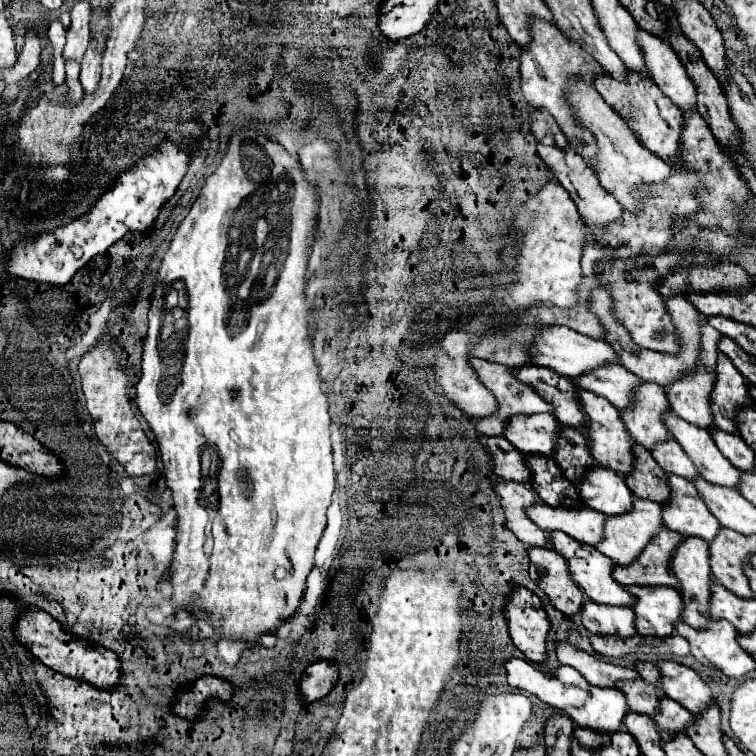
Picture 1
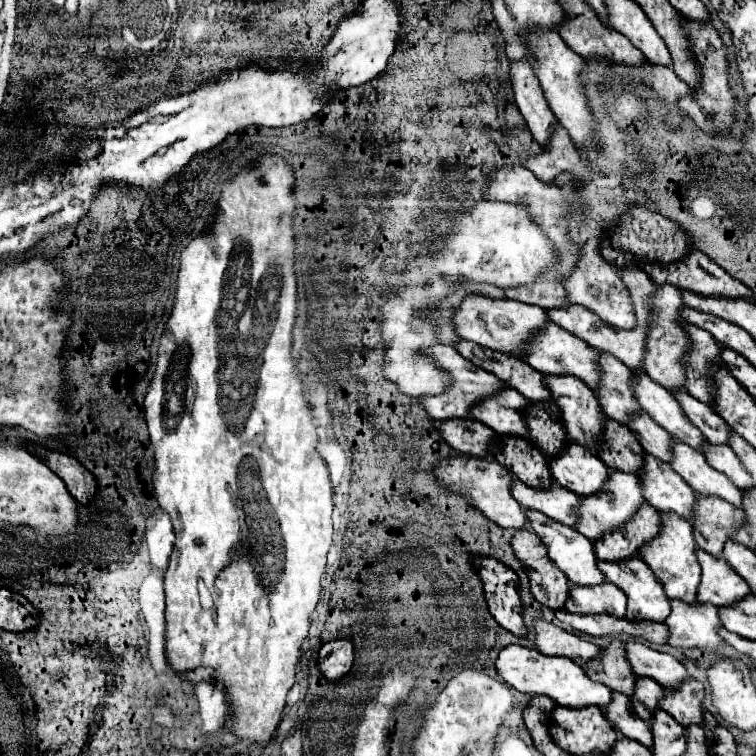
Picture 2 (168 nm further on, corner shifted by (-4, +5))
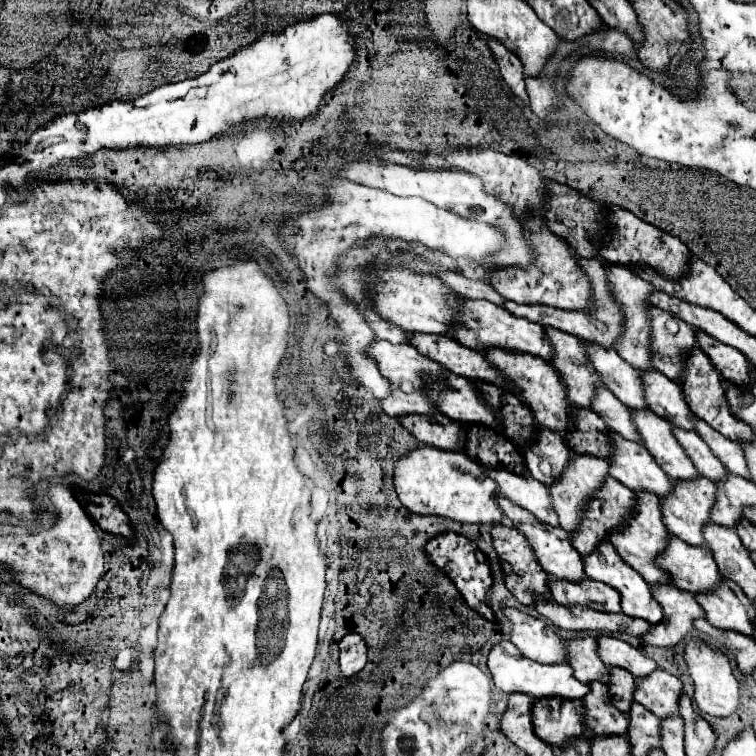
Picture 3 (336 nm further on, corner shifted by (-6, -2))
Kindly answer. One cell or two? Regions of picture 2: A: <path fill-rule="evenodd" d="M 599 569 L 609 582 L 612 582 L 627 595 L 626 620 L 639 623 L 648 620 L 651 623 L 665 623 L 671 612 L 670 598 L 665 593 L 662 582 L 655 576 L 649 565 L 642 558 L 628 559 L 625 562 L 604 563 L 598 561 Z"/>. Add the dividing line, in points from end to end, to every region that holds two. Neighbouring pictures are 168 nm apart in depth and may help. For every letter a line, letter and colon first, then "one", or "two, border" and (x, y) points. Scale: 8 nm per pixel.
A: one

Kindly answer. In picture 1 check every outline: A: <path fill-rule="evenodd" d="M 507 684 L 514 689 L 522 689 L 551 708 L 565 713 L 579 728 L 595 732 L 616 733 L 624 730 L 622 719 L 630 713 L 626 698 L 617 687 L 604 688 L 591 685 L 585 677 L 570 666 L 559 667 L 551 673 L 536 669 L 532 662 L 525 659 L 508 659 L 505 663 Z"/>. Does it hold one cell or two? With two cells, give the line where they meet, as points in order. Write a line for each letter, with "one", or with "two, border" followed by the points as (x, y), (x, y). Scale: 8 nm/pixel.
A: one

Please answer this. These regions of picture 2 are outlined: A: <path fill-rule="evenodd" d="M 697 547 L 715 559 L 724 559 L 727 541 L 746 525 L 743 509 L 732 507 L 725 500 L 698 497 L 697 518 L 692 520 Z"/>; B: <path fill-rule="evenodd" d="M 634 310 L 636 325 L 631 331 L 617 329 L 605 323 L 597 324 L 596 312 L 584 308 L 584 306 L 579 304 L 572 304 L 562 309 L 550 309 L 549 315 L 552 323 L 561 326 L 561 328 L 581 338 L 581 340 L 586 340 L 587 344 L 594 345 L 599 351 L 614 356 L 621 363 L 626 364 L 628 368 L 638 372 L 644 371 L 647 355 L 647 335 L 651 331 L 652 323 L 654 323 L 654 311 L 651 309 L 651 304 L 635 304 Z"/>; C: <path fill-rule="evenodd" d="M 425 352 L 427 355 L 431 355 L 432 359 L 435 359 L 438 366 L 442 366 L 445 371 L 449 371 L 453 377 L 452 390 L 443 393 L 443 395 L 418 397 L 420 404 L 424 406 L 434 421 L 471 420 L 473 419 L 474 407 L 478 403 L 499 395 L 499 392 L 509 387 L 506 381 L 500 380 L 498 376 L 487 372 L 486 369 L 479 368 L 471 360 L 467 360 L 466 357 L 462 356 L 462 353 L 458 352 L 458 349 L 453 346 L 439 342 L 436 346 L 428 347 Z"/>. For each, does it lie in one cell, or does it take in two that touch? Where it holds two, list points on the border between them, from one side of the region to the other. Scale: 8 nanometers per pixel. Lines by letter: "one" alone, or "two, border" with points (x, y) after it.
A: one
B: one
C: one

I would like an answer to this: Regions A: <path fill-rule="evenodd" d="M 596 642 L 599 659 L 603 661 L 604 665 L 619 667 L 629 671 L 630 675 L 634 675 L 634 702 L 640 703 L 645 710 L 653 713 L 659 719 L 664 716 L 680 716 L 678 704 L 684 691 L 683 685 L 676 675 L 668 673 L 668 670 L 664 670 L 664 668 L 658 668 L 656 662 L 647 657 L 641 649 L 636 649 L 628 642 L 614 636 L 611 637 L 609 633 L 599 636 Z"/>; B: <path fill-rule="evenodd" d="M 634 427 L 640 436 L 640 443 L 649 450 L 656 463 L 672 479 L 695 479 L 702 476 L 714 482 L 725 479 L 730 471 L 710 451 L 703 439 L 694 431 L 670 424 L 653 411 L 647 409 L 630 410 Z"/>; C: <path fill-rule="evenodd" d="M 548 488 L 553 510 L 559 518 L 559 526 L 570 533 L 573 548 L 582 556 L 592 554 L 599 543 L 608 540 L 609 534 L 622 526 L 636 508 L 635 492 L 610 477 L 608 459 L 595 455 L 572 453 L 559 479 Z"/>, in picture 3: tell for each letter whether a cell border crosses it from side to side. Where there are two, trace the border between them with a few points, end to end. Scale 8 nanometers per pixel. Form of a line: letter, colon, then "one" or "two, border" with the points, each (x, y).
A: two, border (658, 668), (646, 674), (634, 678)
B: two, border (671, 424), (672, 436), (680, 444), (680, 447), (700, 475)
C: two, border (608, 476), (588, 500), (586, 507), (582, 511), (580, 521), (570, 534)

